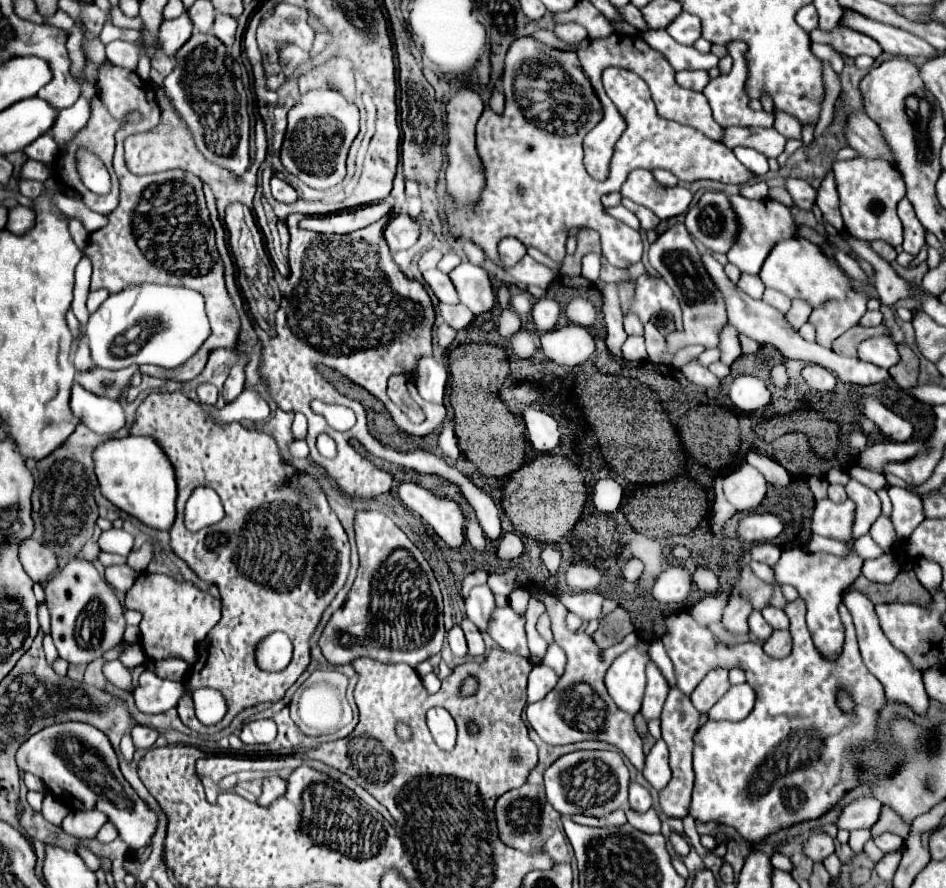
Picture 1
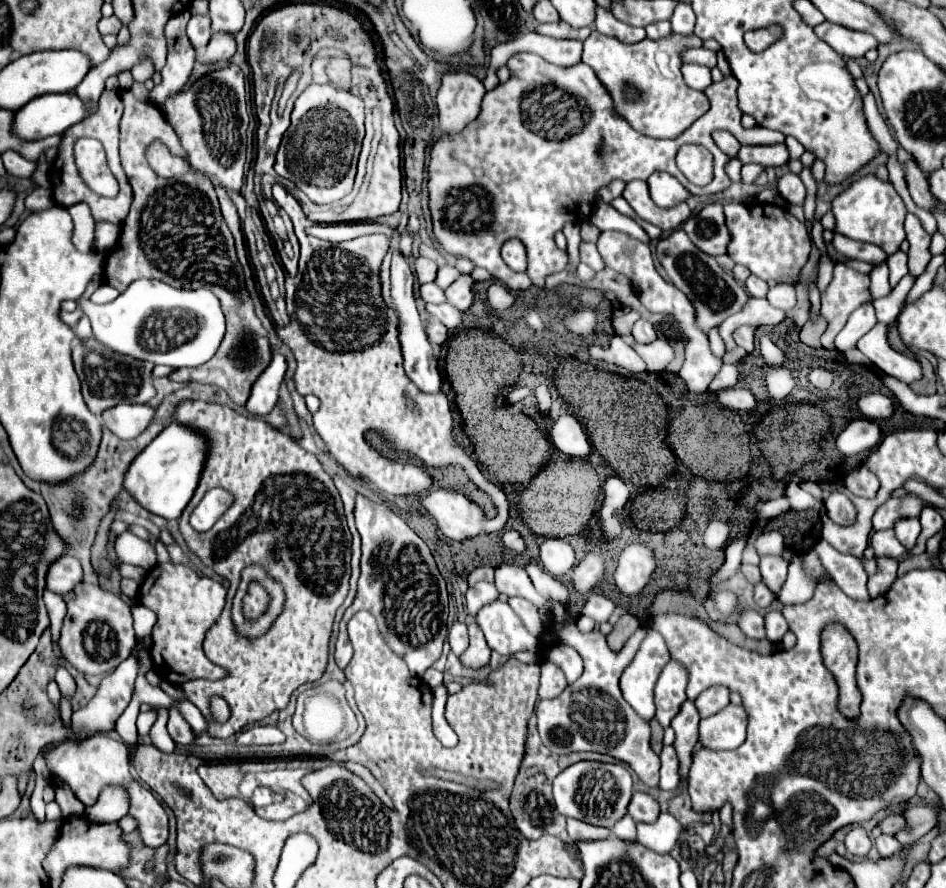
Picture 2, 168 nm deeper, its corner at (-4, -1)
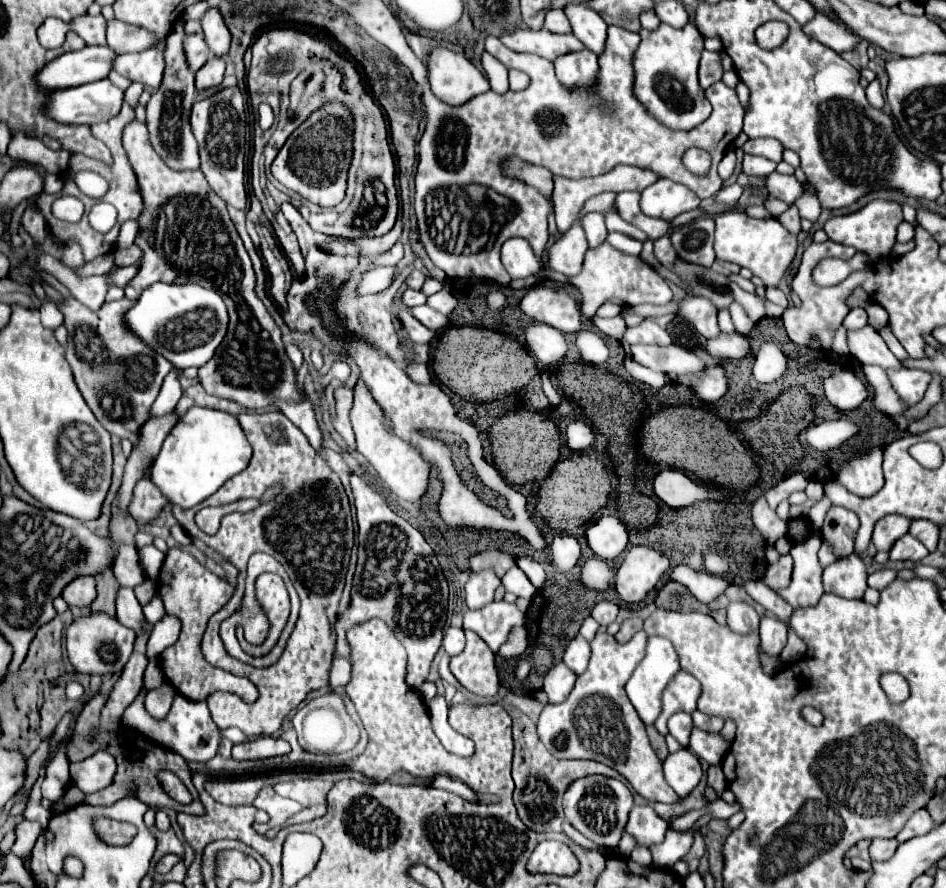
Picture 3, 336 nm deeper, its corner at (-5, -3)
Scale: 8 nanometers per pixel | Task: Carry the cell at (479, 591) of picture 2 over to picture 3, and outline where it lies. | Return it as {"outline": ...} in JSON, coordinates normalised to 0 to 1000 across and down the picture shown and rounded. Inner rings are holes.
{"outline":[[[520,642],[499,646],[493,658],[493,682],[497,687],[512,685],[516,678],[522,676],[524,660],[529,660],[529,651]]]}

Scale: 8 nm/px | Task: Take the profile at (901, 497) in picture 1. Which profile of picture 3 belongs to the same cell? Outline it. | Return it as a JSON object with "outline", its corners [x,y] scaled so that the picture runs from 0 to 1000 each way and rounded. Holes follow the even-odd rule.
{"outline":[[[956,601],[951,608],[947,608],[947,613],[941,619],[941,628],[943,631],[964,631],[970,633],[981,624],[981,619],[977,617],[977,613],[973,613],[973,608],[968,608],[964,601]]]}

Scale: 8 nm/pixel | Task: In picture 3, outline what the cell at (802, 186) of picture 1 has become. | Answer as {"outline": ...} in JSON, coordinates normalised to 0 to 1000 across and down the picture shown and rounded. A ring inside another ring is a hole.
{"outline":[[[822,194],[814,196],[814,200],[810,203],[810,212],[816,221],[829,225],[831,230],[839,230],[846,223],[846,216],[850,216],[841,198],[829,198]]]}

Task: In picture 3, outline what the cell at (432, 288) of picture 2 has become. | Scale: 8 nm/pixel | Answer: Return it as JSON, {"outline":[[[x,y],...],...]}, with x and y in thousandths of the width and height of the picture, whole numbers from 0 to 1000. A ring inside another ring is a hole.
{"outline":[[[429,327],[429,329],[425,331],[425,340],[427,340],[429,345],[438,347],[438,345],[446,345],[446,342],[450,342],[450,333],[448,333],[446,329],[438,329],[438,327]]]}

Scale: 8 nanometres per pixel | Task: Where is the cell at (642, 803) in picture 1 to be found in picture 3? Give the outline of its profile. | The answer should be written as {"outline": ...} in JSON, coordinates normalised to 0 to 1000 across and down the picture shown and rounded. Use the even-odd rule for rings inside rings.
{"outline":[[[670,908],[666,912],[666,923],[662,928],[662,935],[672,944],[674,950],[687,953],[700,948],[704,932],[706,926],[700,923],[687,908]]]}

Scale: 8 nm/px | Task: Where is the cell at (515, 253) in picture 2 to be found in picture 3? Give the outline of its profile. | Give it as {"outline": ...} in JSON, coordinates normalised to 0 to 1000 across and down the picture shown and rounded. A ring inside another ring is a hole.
{"outline":[[[539,268],[533,273],[531,297],[535,306],[541,311],[541,315],[564,311],[573,300],[573,295],[569,293],[569,288],[562,284],[560,275],[554,268]]]}

